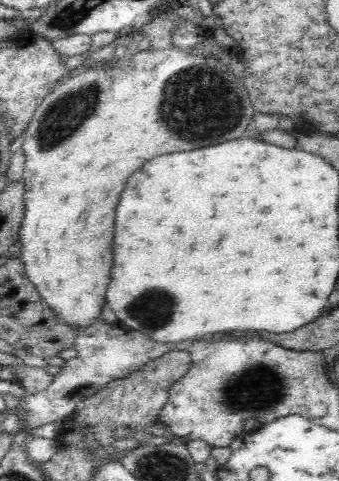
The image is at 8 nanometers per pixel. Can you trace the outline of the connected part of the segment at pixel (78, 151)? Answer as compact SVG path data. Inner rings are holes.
M171 45L163 50L141 50L133 54L131 58L125 57L116 66L105 64L105 66L95 66L95 68L84 68L74 72L71 76L62 80L55 88L43 99L43 102L35 109L32 114L31 122L23 132L23 154L25 154L25 164L23 168L22 180L25 181L27 192L25 194L25 218L21 224L19 236L22 242L20 252L21 259L25 263L25 273L27 279L37 285L39 294L47 305L55 309L57 317L61 321L69 323L75 327L85 326L99 318L101 308L106 300L106 288L110 281L109 272L113 266L113 236L115 236L115 214L117 206L121 200L121 192L127 186L127 180L131 174L143 166L153 156L159 154L169 154L175 150L193 150L201 146L213 146L219 142L235 140L245 134L249 129L249 124L253 122L255 107L251 101L251 95L242 78L237 75L230 66L227 56L217 55L213 57L207 53L195 53L189 48L176 47Z

